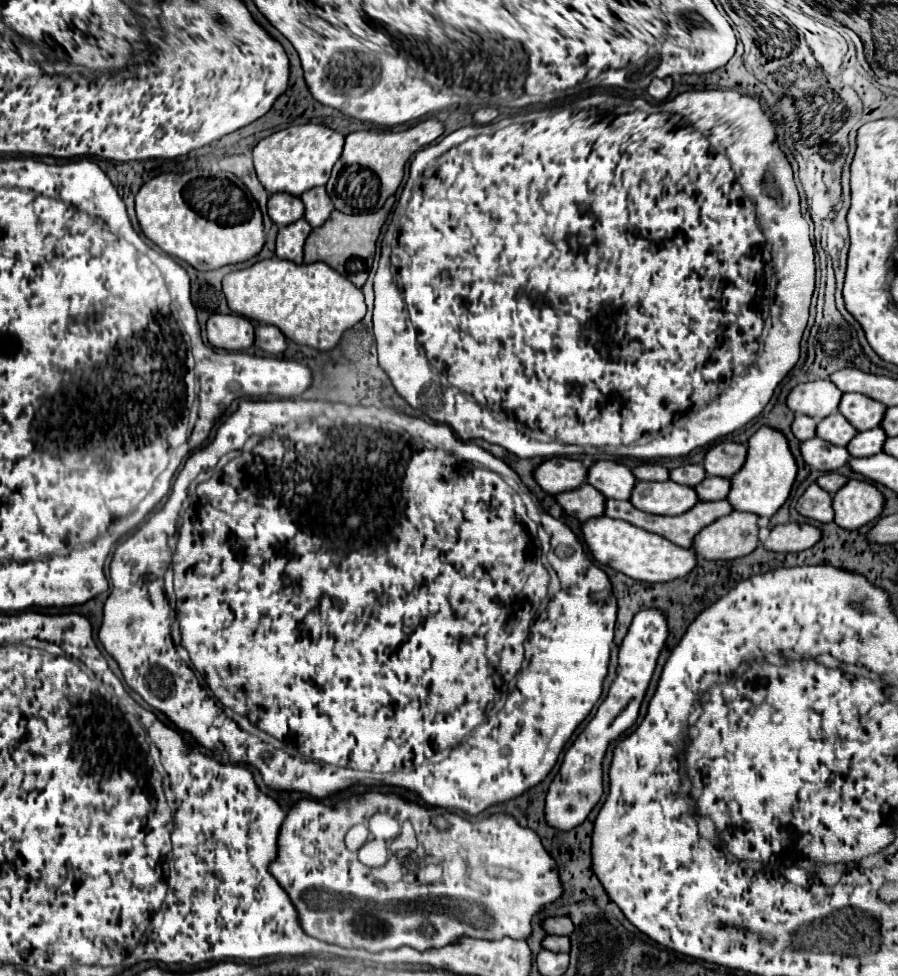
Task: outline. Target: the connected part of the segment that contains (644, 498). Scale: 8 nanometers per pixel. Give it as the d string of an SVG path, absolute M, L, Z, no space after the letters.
M666 480L666 482L638 482L630 502L638 510L644 510L648 514L676 516L688 512L700 500L694 488Z

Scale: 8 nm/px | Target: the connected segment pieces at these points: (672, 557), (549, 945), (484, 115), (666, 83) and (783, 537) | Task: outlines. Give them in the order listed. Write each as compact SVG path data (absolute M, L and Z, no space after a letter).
M602 516L600 520L588 520L582 526L584 540L592 552L592 556L600 564L608 564L614 570L642 582L672 582L676 578L688 576L698 566L698 556L694 550L680 548L678 544L672 544L666 538L660 538L654 532L648 532L644 528L632 526L624 520L614 520L608 516Z
M544 936L542 948L552 952L570 952L570 938L568 936Z
M486 106L486 108L480 108L476 114L474 114L474 122L476 124L490 124L492 120L498 118L498 110L492 108L492 106Z
M654 78L652 84L648 86L648 92L650 92L652 98L656 98L656 100L662 102L672 92L672 86L674 86L674 80L672 78Z
M808 522L778 524L764 540L764 548L772 552L800 552L812 548L820 540L820 528Z

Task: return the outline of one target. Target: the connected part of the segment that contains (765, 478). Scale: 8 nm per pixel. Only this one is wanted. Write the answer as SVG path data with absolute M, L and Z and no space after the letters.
M762 426L748 440L748 458L744 468L732 476L732 490L728 494L728 502L734 506L734 510L770 518L788 500L796 474L798 474L798 464L790 450L788 438L776 428Z

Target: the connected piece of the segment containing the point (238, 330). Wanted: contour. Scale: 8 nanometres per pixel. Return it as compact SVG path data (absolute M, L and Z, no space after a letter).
M212 314L206 324L208 342L220 350L244 352L254 346L254 326L250 320L234 314Z

